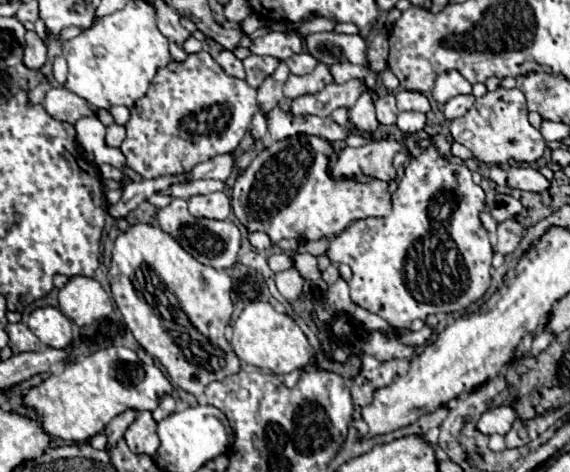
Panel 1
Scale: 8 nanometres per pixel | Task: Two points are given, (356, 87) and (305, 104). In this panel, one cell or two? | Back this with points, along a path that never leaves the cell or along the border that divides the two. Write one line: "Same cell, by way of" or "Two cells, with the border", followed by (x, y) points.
Same cell, by way of (343, 92), (322, 112)

